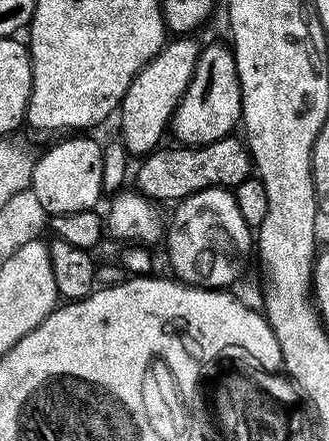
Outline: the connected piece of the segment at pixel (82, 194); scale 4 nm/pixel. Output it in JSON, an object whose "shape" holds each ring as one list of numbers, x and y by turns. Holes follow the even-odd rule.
{"shape":[[65,137,62,143,54,145,50,151,40,152,39,158,33,164,33,181,31,188,38,197,43,209,50,216,70,215,76,211,91,211,103,198,103,147,93,139,85,137],[49,163,61,167,65,163,65,191,59,184,53,183,53,171]]}

